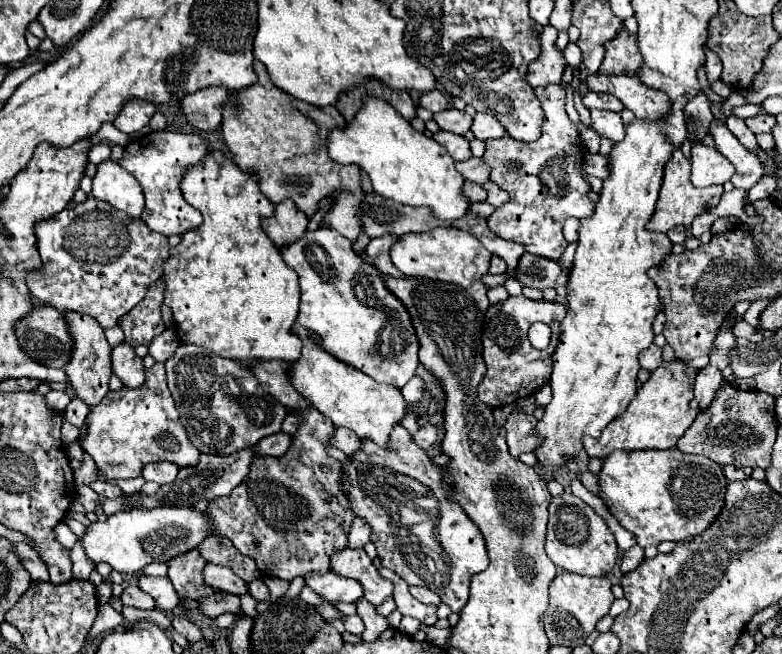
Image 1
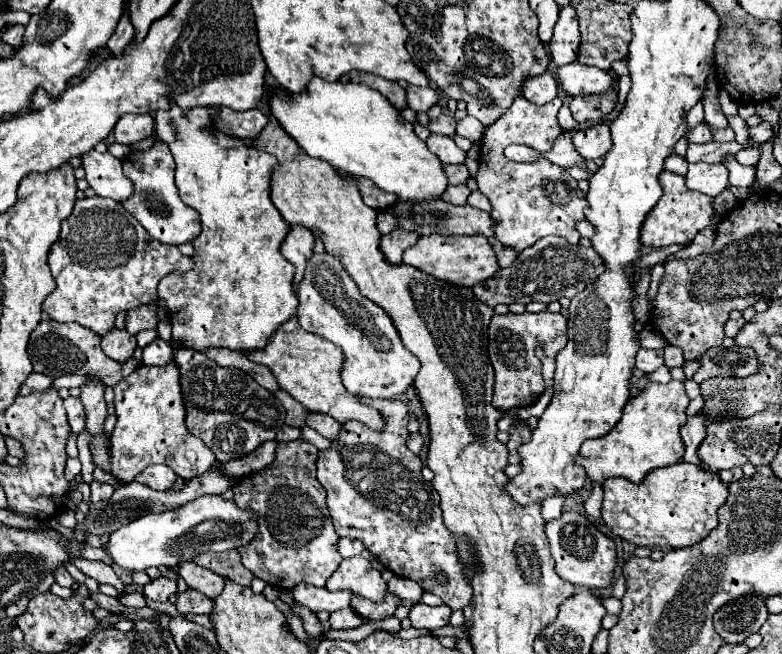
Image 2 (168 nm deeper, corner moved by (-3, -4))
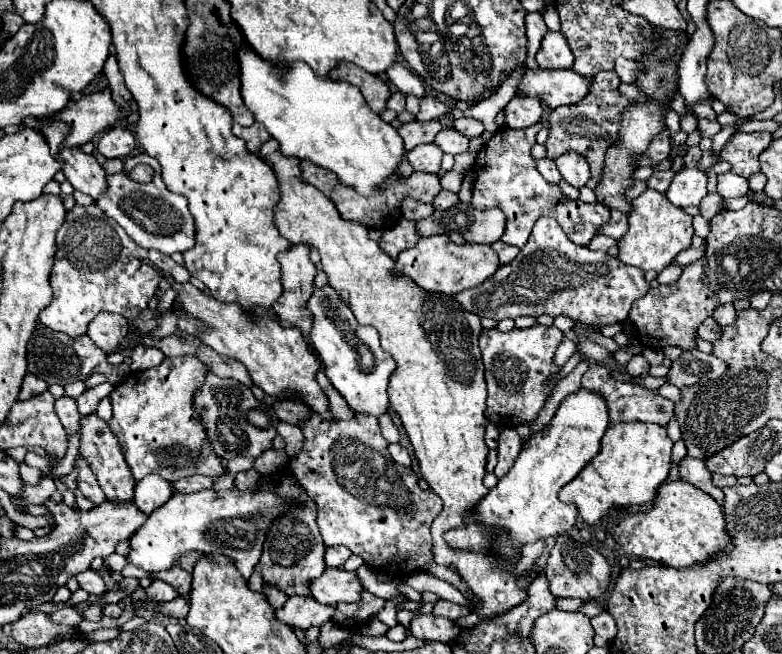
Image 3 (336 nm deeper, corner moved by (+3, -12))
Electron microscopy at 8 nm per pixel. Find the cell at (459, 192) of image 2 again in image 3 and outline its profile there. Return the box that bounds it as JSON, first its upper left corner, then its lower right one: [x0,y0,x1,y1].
[432,190,460,210]

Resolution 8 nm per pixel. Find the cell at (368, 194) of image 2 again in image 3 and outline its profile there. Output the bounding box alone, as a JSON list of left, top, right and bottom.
[300,160,442,230]

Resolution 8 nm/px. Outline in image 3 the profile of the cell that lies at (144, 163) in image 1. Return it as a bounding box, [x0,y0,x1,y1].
[96,152,196,256]

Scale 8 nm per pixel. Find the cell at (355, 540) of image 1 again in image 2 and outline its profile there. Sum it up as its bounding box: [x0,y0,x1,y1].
[338,538,364,558]

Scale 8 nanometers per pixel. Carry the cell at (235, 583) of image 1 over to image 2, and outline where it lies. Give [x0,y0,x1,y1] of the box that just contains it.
[178,562,224,598]

